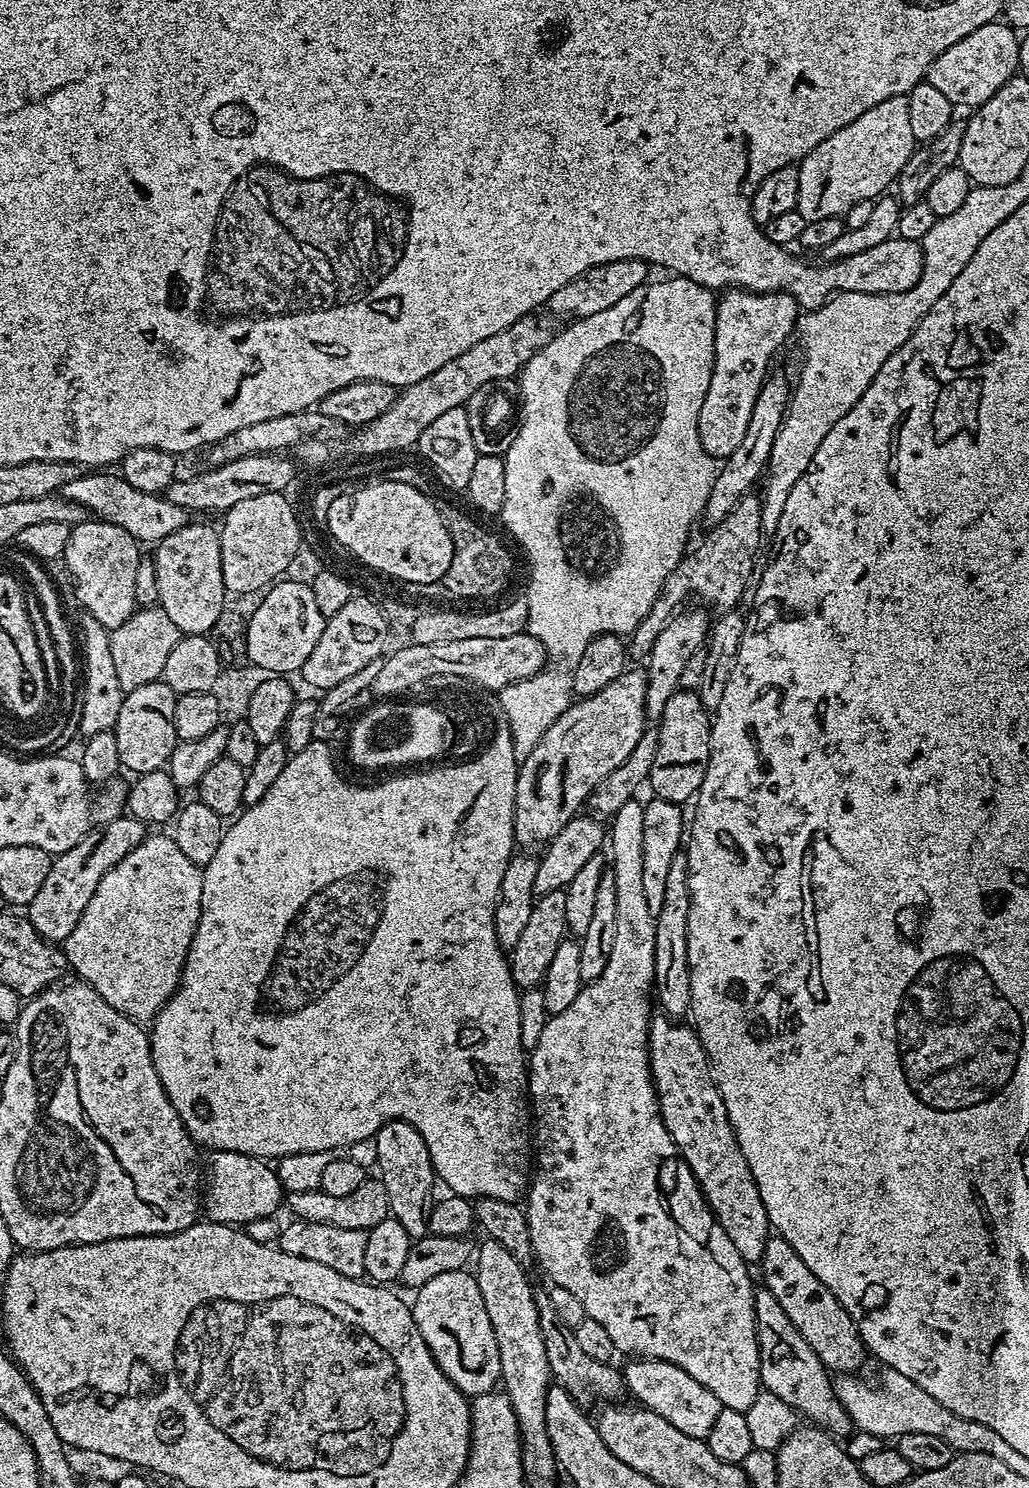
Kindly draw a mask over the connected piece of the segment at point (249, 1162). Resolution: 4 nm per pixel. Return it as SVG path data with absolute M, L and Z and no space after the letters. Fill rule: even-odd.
M237 1151L212 1152L206 1160L210 1178L204 1192L204 1214L216 1224L245 1226L256 1219L273 1217L284 1202L284 1191L275 1169L260 1157ZM209 1186L209 1188L208 1188Z

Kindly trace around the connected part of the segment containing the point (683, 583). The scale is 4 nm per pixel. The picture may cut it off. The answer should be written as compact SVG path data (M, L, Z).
M759 495L744 496L742 502L738 502L738 506L734 506L734 510L730 510L730 514L722 522L707 529L708 537L696 549L693 547L683 556L678 566L674 566L670 578L666 578L659 598L654 606L650 606L650 614L646 614L646 618L642 618L639 626L630 633L630 648L633 653L651 652L658 634L662 634L662 630L672 621L672 617L683 605L680 603L687 596L701 596L705 600L703 603L709 609L716 608L717 613L733 611L739 605L736 603L743 598L748 583L750 588L757 571L756 555L760 552L760 540L764 536L760 502Z

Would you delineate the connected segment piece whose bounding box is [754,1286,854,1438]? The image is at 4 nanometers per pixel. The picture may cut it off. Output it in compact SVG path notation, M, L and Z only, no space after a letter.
M763 1286L757 1287L754 1294L754 1322L760 1347L760 1382L763 1391L782 1398L782 1402L786 1402L803 1419L805 1416L808 1419L805 1421L815 1427L823 1428L837 1438L847 1437L854 1425L850 1414L836 1397L829 1369L825 1368L818 1354L810 1350L810 1342L798 1334L794 1322L786 1318L778 1298L774 1298L774 1294L770 1294L770 1290Z

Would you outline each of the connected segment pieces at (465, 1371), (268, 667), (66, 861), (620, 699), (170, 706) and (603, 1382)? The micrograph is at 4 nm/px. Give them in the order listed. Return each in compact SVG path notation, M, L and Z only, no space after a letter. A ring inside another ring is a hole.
M468 1270L438 1274L438 1278L430 1278L430 1282L415 1289L414 1296L416 1301L411 1301L410 1304L414 1322L430 1354L450 1378L450 1382L454 1382L456 1389L469 1398L493 1391L501 1383L498 1342L494 1338L494 1330L490 1326L490 1314L486 1314L486 1302L482 1302L482 1290L478 1290L475 1275Z
M281 578L259 597L260 605L248 621L248 658L268 674L299 673L300 667L314 654L318 638L322 638L326 618L314 602L311 583Z
M121 814L110 822L101 824L92 829L78 846L70 846L62 855L53 859L50 866L50 874L42 882L34 902L26 906L26 917L33 924L34 930L46 941L63 942L66 937L78 926L78 918L82 918L82 910L86 910L90 898L94 898L94 890L98 890L98 882L134 846L138 846L144 841L146 835L146 826L141 820L135 820L134 817Z
M625 670L622 675L610 682L609 686L598 694L581 697L570 704L555 719L555 722L535 743L534 749L526 759L519 763L516 775L516 809L514 810L515 843L547 845L566 826L566 822L587 805L588 796L602 782L607 774L613 773L630 756L634 746L642 738L644 729L649 727L646 710L646 686L648 677L643 671Z
M163 679L152 680L146 686L138 686L138 690L124 693L122 710L118 710L118 722L115 726L116 741L118 742L118 758L125 769L129 768L132 774L142 772L159 772L165 767L170 754L178 743L174 730L174 706L177 694L164 684Z
M540 1286L536 1288L534 1302L538 1306L540 1315L540 1325L542 1326L542 1342L546 1342L546 1358L550 1362L550 1370L555 1381L567 1390L581 1406L589 1406L595 1400L604 1400L600 1402L616 1402L621 1399L620 1395L625 1395L624 1377L619 1367L612 1368L611 1363L603 1364L594 1362L578 1346L575 1335L568 1329L566 1322L558 1318L554 1311L554 1305L550 1303L550 1294L548 1288Z

